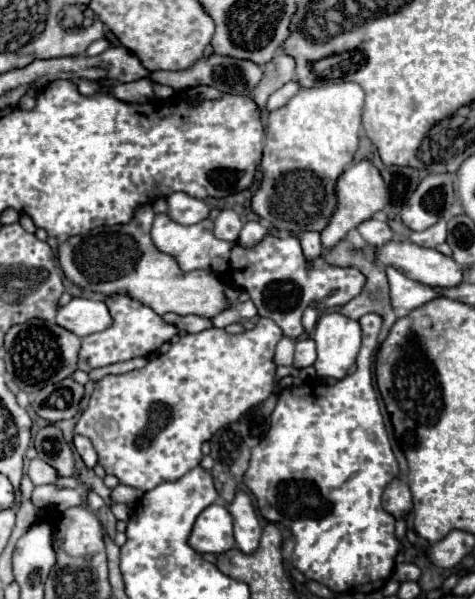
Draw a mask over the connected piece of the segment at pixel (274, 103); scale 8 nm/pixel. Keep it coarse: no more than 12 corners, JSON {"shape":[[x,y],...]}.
{"shape":[[292,80],[276,90],[266,104],[266,112],[282,108],[296,92]]}

